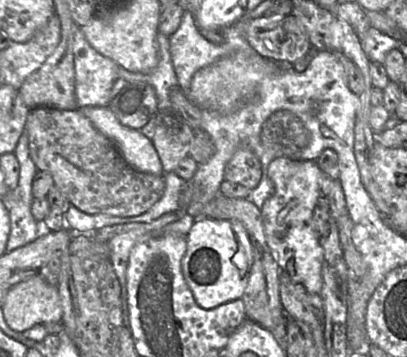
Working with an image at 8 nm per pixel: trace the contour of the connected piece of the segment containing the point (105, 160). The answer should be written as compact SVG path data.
M55 107L31 108L24 126L28 135L29 154L38 171L49 172L54 184L70 203L90 215L106 214L116 217L139 216L147 212L165 192L164 175L140 172L131 167L115 144L103 135L78 109L61 110Z

